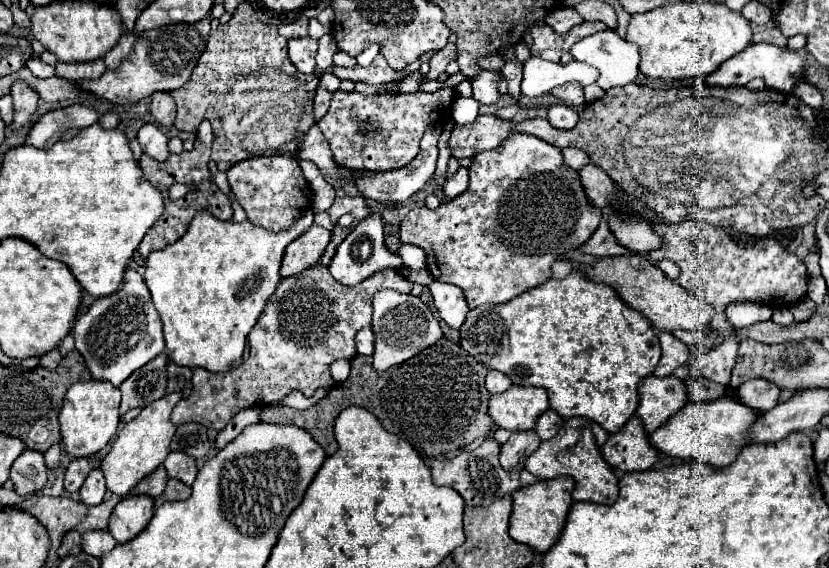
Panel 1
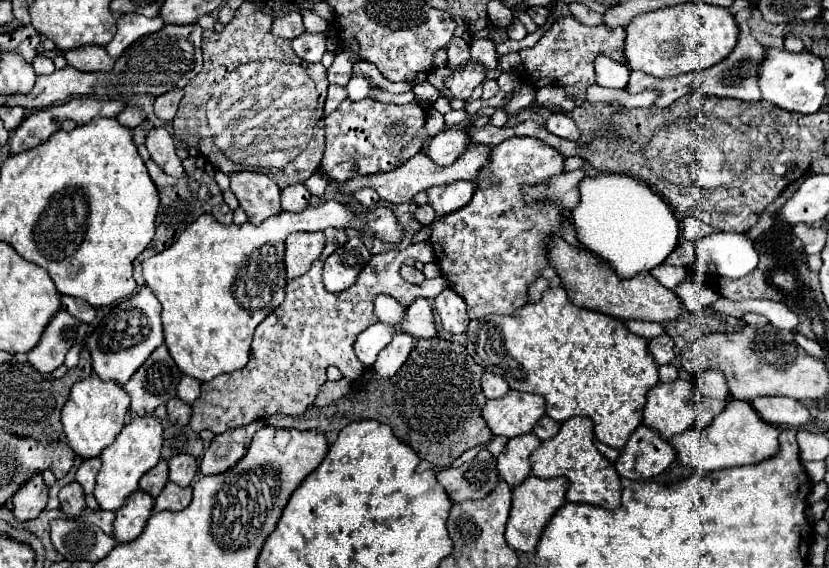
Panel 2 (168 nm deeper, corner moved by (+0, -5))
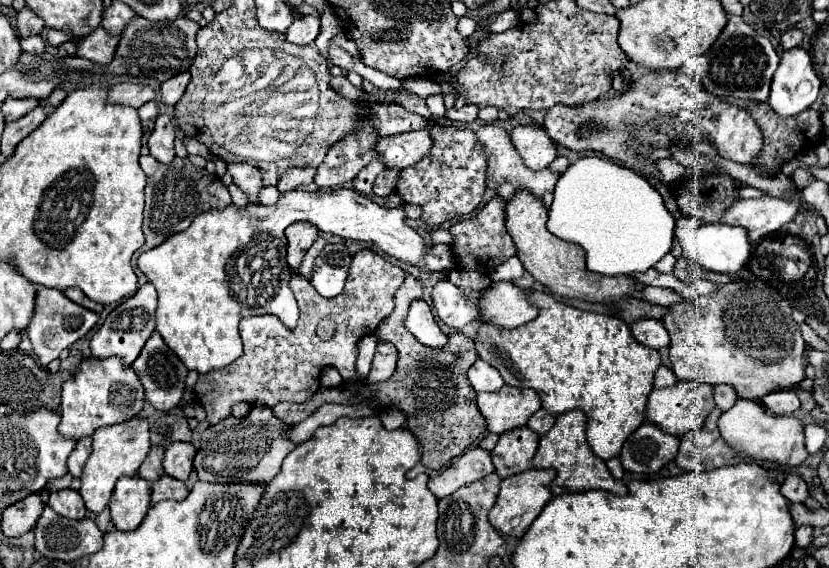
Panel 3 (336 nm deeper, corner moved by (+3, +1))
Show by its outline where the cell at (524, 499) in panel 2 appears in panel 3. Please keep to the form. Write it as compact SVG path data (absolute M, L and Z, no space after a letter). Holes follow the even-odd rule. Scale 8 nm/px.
M531 468L527 472L521 472L517 476L505 478L501 482L501 492L497 496L495 506L489 510L489 522L505 536L513 536L513 538L521 538L527 528L533 524L533 520L539 516L539 512L543 510L543 506L551 500L551 482L557 476L557 472L553 470L537 470Z

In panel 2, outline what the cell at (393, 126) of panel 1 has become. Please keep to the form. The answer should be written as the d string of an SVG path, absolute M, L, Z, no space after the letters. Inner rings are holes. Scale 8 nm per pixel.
M344 100L332 114L326 116L326 150L320 172L338 184L344 184L356 176L378 174L396 170L396 158L400 150L422 128L426 110L418 104L382 104L374 100Z

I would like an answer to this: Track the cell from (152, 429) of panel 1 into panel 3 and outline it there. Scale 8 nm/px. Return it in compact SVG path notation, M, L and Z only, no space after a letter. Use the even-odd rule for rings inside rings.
M135 416L121 424L97 430L93 434L93 452L85 464L85 472L81 474L81 488L79 488L87 510L99 514L103 508L107 508L117 480L123 476L137 474L137 468L143 464L145 456L149 454L149 448L151 448L149 422L143 416Z

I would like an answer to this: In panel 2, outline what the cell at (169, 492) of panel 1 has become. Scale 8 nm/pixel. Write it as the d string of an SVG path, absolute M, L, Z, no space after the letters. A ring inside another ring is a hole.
M168 482L166 488L160 492L154 504L154 512L162 510L184 510L192 502L192 488L182 488L174 482Z

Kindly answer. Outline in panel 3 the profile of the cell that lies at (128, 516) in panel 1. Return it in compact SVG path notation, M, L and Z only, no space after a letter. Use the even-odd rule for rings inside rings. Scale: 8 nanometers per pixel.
M139 476L121 478L111 496L111 522L117 530L135 530L151 506L151 484Z

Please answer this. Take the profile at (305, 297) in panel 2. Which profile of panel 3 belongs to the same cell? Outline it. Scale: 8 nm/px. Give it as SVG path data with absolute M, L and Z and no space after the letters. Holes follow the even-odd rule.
M359 250L353 256L353 268L349 268L345 290L335 298L323 298L309 278L293 274L289 288L295 290L295 300L301 310L299 324L295 328L285 328L285 324L273 314L241 320L239 332L245 354L221 372L201 374L195 384L195 396L207 412L207 422L215 426L229 418L231 408L239 402L269 408L279 402L303 404L317 392L321 370L327 366L337 368L343 380L357 380L357 344L361 338L373 334L375 328L393 312L395 292L401 282L403 270L387 262L375 250ZM321 320L335 322L335 334L329 340L317 336L317 324Z

